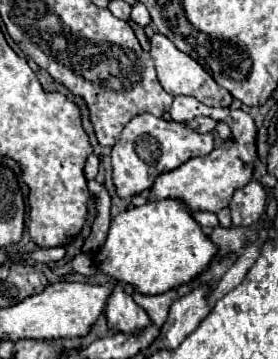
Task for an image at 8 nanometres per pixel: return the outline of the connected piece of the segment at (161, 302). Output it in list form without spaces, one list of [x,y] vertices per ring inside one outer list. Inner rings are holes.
[[[167,290],[167,292],[157,294],[157,296],[143,296],[143,294],[135,294],[135,292],[131,292],[131,294],[133,294],[135,302],[139,306],[143,306],[143,310],[147,312],[147,316],[157,326],[163,326],[165,324],[167,314],[169,314],[169,308],[171,308],[171,304],[177,298],[177,292],[175,290]]]

